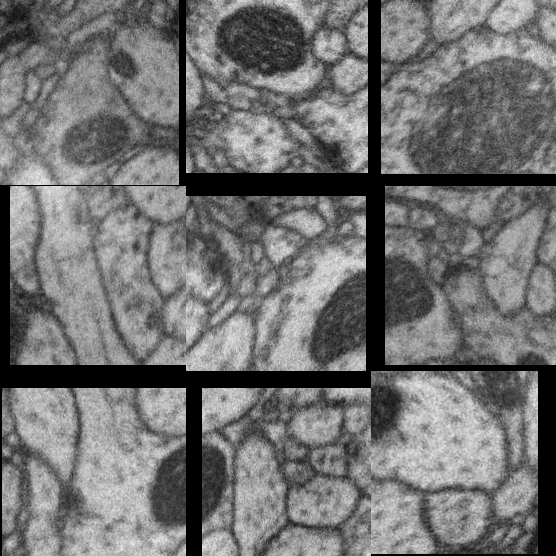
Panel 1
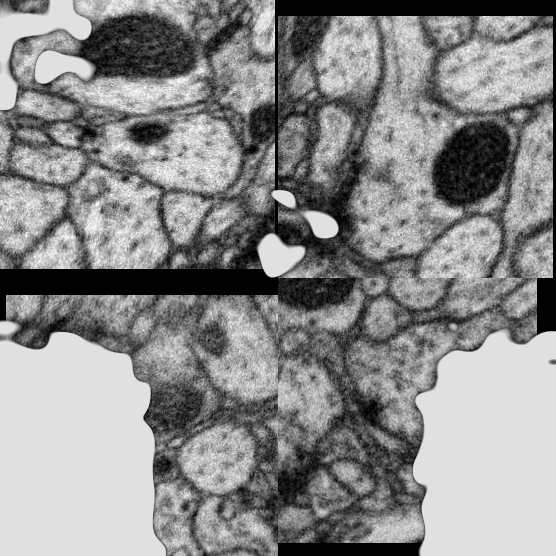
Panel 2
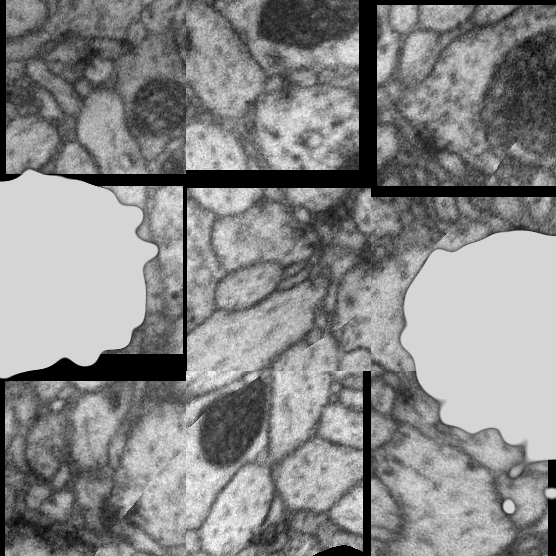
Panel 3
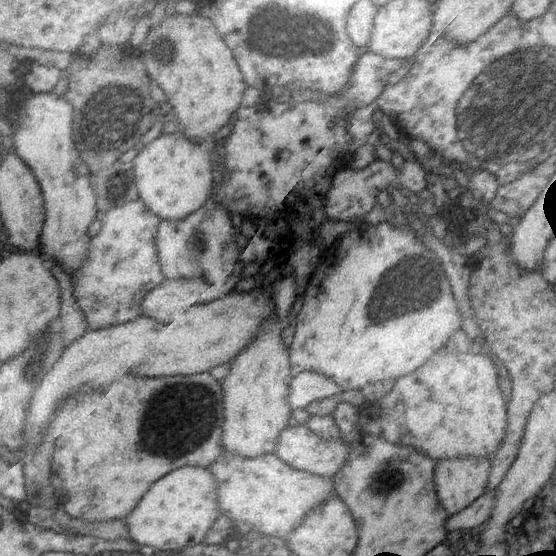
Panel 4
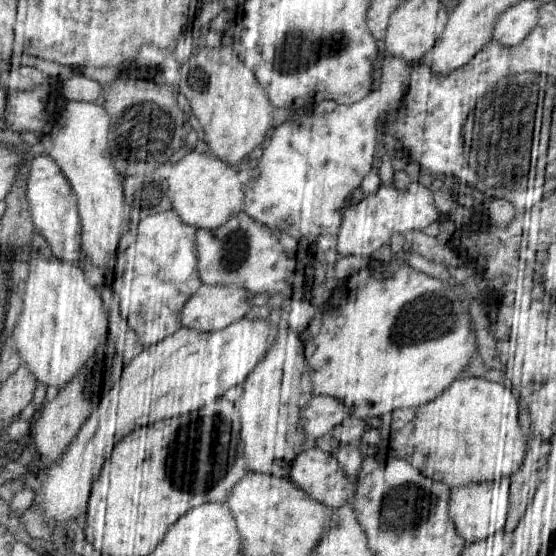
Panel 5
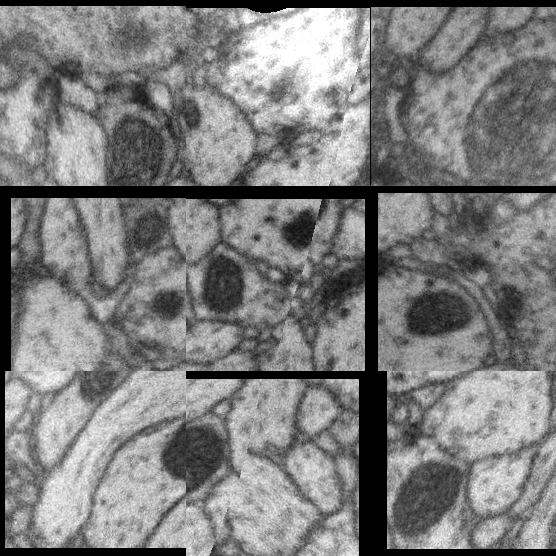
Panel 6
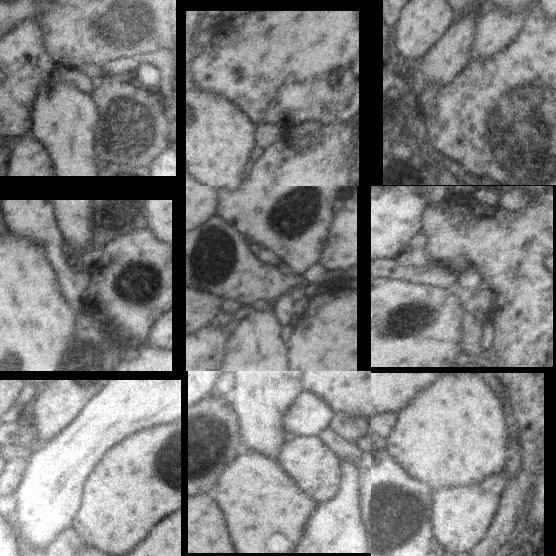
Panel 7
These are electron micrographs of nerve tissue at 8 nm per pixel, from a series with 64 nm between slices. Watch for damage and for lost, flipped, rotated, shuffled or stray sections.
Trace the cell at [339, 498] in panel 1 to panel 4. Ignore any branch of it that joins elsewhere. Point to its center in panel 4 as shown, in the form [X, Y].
[304, 449]

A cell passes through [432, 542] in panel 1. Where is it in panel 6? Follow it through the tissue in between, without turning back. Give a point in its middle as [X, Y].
[425, 499]

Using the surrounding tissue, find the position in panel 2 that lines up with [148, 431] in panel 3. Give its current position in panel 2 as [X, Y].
[383, 131]

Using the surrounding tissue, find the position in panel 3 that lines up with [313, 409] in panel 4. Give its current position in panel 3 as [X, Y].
[350, 385]

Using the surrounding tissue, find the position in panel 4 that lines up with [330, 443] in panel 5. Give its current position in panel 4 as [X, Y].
[309, 419]

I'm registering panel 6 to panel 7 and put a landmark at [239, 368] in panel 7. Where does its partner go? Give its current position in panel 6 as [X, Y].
[249, 391]

